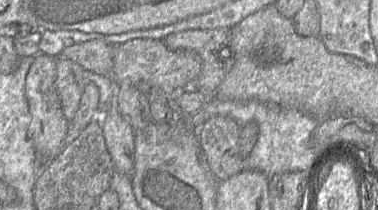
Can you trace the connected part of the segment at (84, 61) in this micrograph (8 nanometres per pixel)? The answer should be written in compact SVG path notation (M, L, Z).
M96 39L78 43L65 48L61 55L87 71L105 76L112 75L113 46L103 40Z

